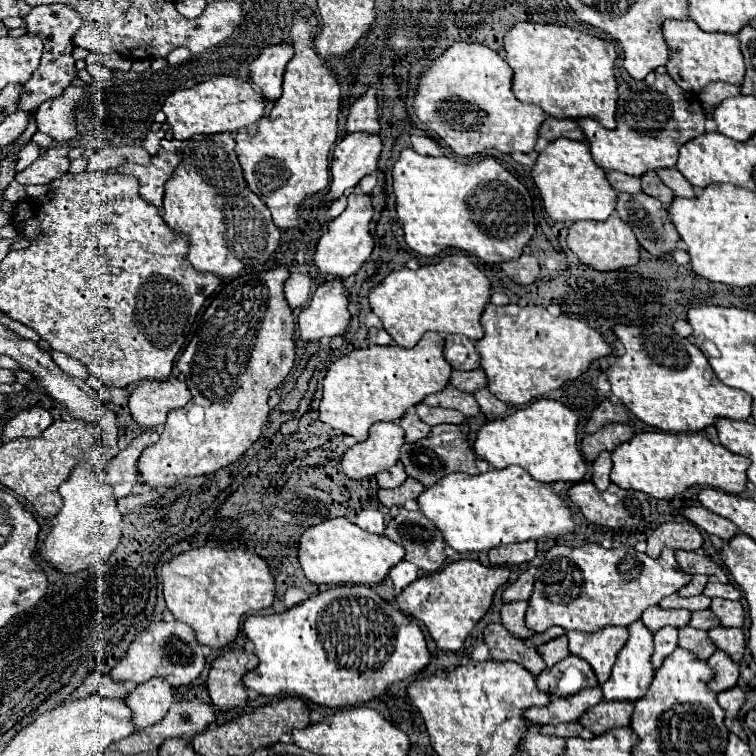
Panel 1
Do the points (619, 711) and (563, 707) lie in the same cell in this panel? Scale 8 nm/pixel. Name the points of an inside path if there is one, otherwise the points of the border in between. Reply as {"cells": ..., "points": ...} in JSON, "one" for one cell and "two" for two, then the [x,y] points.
{"cells":"two","points":[[579,722],[580,718],[590,708],[593,708],[596,704],[600,704],[600,702],[603,699]]}

